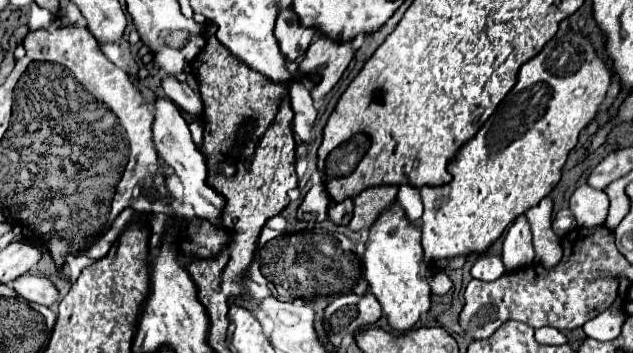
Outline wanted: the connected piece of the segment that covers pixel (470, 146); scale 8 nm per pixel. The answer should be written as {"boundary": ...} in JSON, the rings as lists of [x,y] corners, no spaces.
{"boundary":[[[565,32],[559,38],[551,38],[537,56],[533,56],[529,62],[525,62],[521,66],[521,70],[519,70],[517,84],[511,88],[511,92],[505,96],[505,100],[497,106],[499,112],[495,112],[481,126],[481,130],[459,150],[457,158],[453,158],[453,162],[449,162],[449,174],[453,176],[451,182],[449,184],[441,184],[441,186],[423,186],[421,188],[421,196],[423,196],[423,204],[425,204],[425,212],[423,212],[423,218],[421,218],[423,220],[421,232],[423,232],[425,260],[427,262],[433,262],[433,260],[439,260],[439,258],[453,258],[453,256],[471,254],[471,252],[485,252],[519,214],[523,214],[525,210],[529,210],[529,206],[539,204],[539,200],[543,200],[553,190],[553,186],[559,182],[561,168],[563,168],[563,164],[565,164],[571,148],[577,144],[581,130],[597,116],[597,110],[599,110],[601,102],[605,100],[605,94],[607,94],[609,86],[611,86],[611,70],[607,68],[605,60],[597,54],[597,48],[591,44],[591,40],[587,36],[583,36],[581,32]]]}

